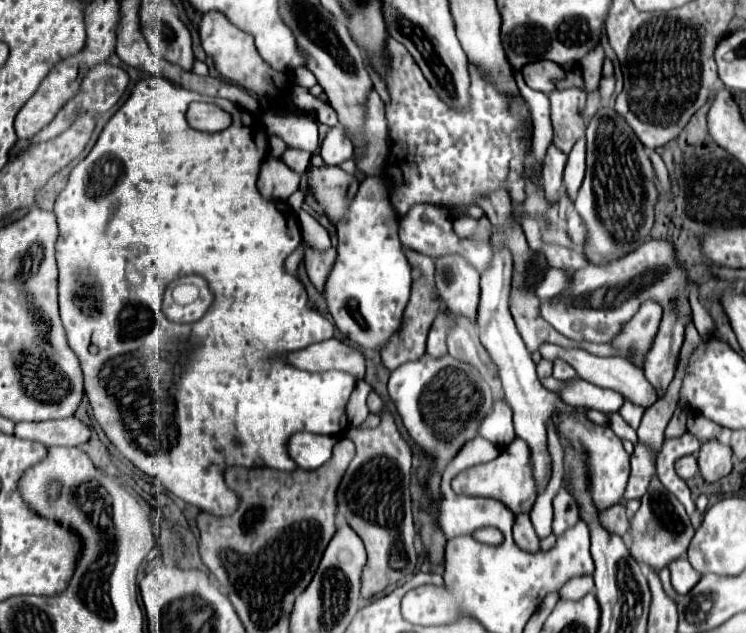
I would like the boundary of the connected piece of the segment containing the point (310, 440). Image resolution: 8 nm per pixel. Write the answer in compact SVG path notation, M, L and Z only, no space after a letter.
M295 433L287 441L287 453L301 469L319 469L331 459L331 449L335 437L315 435L315 433Z

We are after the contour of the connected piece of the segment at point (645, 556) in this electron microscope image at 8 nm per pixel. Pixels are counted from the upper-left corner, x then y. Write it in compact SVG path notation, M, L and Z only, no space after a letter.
M653 475L647 493L641 497L641 507L631 519L629 527L629 539L631 539L631 555L639 561L645 563L647 567L653 567L655 571L667 567L675 557L681 557L693 537L695 529L689 521L689 515L685 513L685 507L663 487L663 483Z

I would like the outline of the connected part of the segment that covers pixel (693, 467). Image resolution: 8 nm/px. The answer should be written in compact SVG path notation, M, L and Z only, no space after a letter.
M687 455L687 457L681 457L677 463L675 463L675 471L679 473L681 479L689 479L697 473L697 455Z

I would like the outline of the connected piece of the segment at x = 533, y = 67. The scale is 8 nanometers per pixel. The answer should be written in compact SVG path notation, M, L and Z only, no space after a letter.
M535 61L529 63L521 69L525 83L531 89L537 89L541 93L551 93L555 89L555 83L559 79L563 79L565 71L561 69L561 65L551 63L551 61Z

